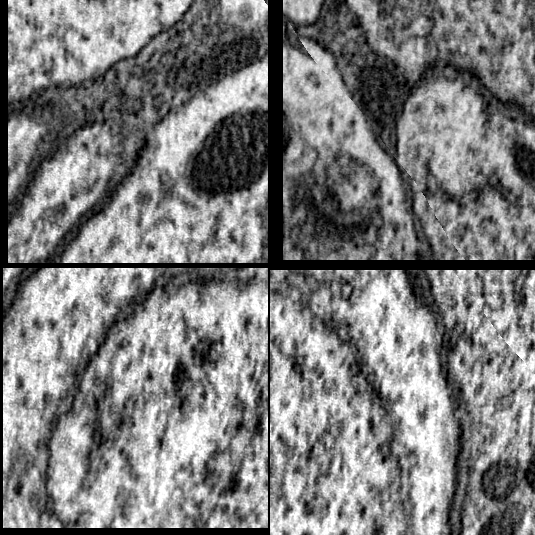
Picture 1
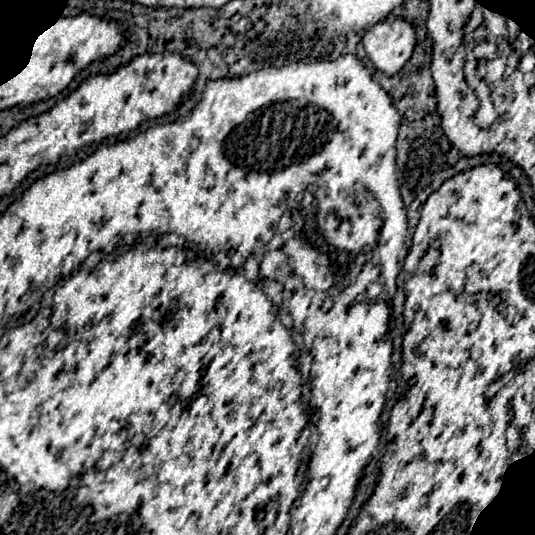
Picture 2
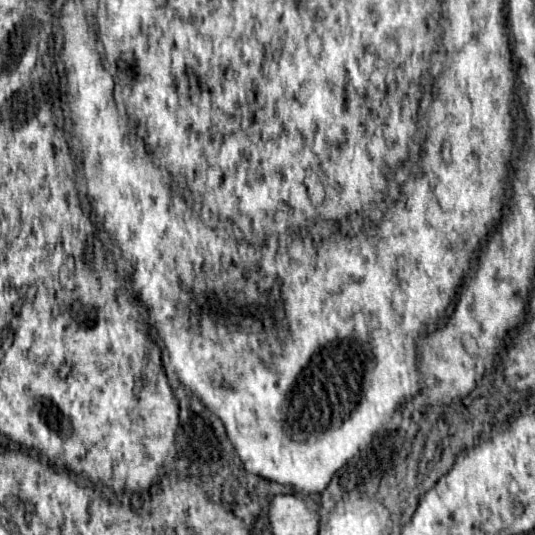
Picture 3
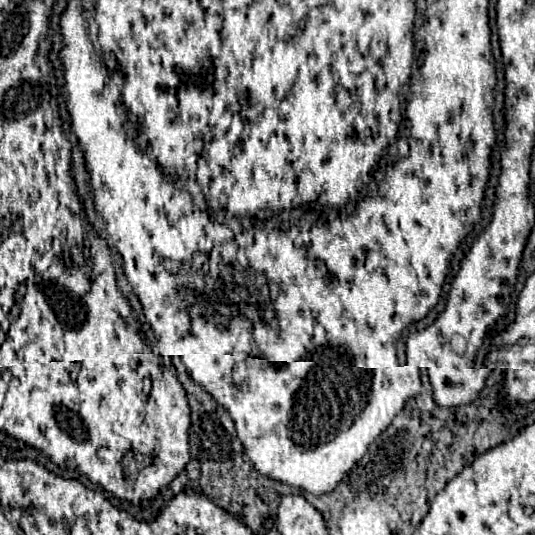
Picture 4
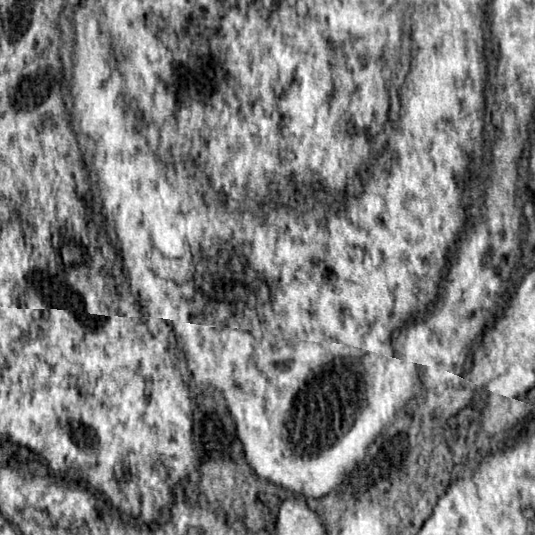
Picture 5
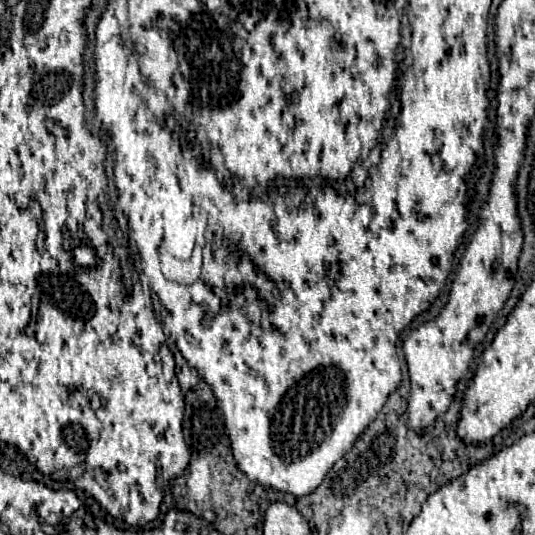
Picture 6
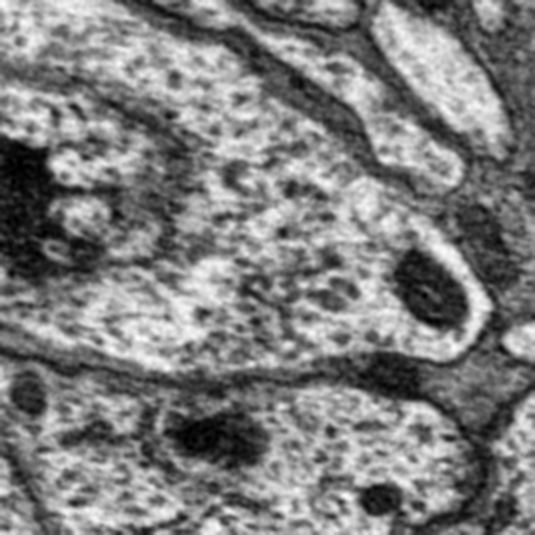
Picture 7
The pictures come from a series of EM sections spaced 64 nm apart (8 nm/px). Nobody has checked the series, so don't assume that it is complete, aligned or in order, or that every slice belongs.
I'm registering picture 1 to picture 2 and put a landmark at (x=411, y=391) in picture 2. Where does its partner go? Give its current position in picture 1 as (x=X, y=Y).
(x=458, y=338)

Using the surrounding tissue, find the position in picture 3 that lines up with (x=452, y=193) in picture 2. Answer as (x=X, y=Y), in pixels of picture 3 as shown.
(x=159, y=434)

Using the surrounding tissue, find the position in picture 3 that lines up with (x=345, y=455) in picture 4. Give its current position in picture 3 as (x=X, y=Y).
(x=335, y=455)

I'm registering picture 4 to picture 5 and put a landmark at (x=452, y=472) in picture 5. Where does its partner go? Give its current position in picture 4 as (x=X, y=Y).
(x=451, y=469)

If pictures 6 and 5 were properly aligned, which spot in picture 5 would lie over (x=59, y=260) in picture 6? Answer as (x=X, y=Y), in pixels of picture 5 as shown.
(x=48, y=257)

